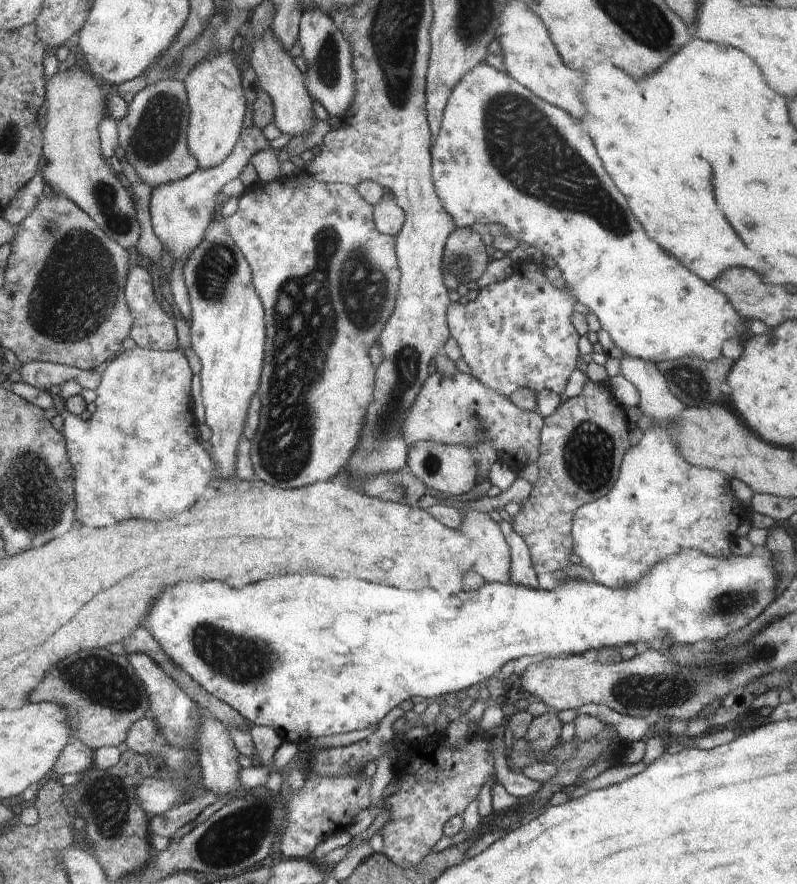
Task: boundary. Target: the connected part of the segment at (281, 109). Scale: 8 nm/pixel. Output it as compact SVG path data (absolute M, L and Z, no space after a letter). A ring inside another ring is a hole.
M270 30L262 37L255 37L254 41L248 41L253 46L250 62L258 77L257 87L266 92L273 105L273 123L276 128L289 138L308 135L315 124L313 98L304 90L304 78L302 72L294 66L292 56L273 38Z

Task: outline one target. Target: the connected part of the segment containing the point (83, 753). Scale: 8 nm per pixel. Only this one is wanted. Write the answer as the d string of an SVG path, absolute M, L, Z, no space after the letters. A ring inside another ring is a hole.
M73 740L73 742L62 752L54 770L54 775L64 776L70 774L80 775L82 772L95 767L95 752L83 741Z

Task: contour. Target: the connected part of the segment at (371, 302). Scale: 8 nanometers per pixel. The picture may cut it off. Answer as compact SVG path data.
M312 176L274 180L258 183L248 188L239 198L238 210L234 215L223 218L224 230L230 234L246 256L251 269L253 286L258 286L258 294L266 302L265 318L270 318L270 362L266 362L266 378L261 378L259 396L263 403L261 424L251 441L251 462L256 478L278 489L298 489L317 481L333 481L345 471L346 464L357 449L364 425L367 407L372 399L374 387L374 366L368 358L368 348L378 340L386 322L392 317L396 305L397 291L400 289L400 274L396 264L397 250L394 250L394 237L382 235L373 222L374 208L360 196L357 188L345 183L322 183Z

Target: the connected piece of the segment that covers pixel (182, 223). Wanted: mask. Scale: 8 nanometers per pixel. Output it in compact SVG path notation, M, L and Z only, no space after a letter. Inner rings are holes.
M256 126L246 127L237 150L221 165L214 169L199 169L189 178L167 183L153 190L151 212L155 232L162 240L166 251L175 262L184 261L185 266L193 253L205 242L211 225L218 214L216 198L229 182L240 179L251 159L269 143Z

